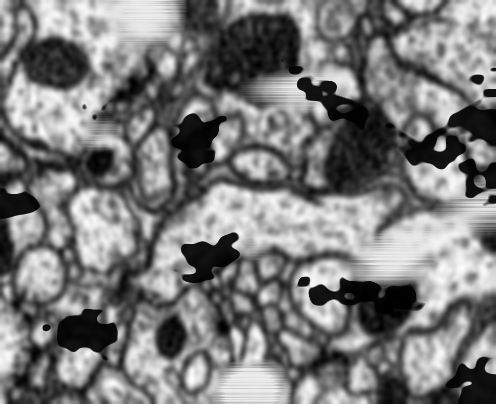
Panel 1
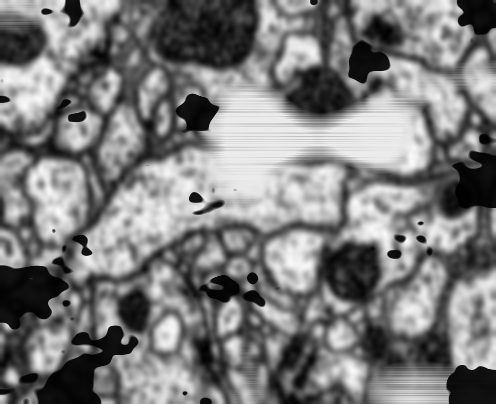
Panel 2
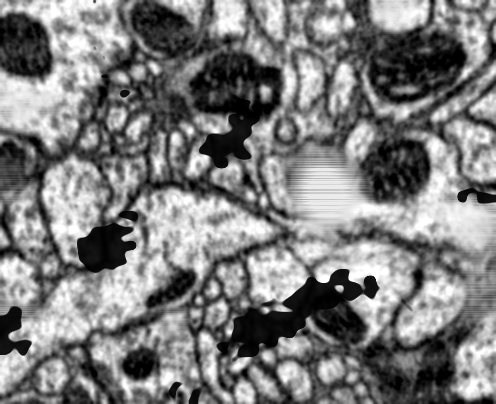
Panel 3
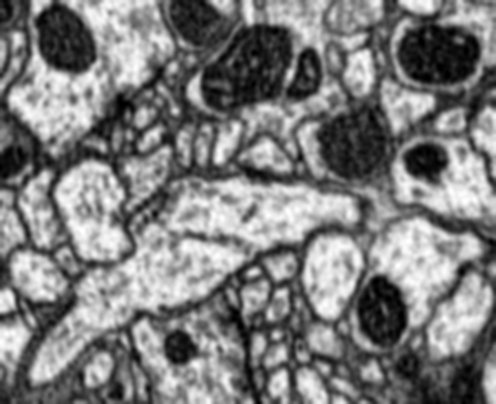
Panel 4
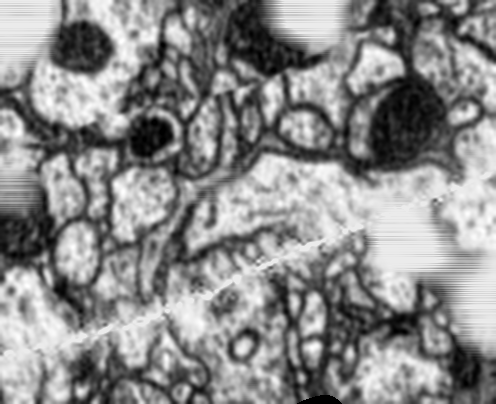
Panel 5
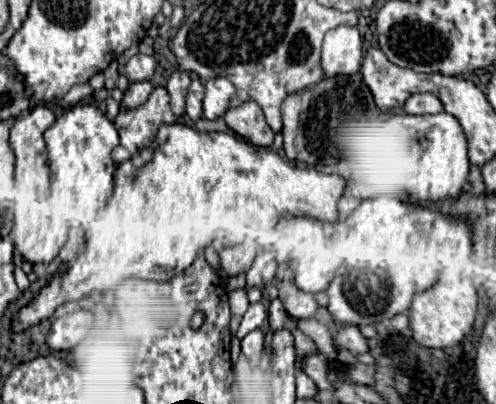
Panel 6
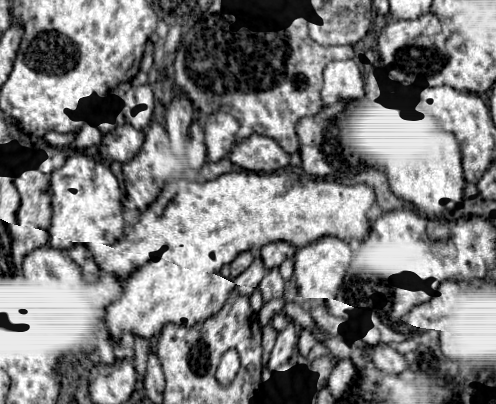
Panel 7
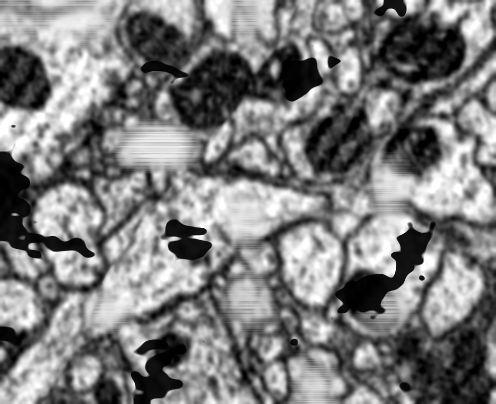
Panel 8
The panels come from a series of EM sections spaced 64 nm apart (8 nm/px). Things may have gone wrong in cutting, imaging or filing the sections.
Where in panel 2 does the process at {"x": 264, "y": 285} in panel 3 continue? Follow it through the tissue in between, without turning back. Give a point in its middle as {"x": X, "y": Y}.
{"x": 291, "y": 259}

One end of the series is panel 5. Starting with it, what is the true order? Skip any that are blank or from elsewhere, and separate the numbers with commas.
5, 1, 2, 7, 6, 4, 8, 3

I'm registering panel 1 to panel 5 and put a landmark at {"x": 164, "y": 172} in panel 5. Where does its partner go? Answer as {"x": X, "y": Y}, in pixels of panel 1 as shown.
{"x": 121, "y": 202}

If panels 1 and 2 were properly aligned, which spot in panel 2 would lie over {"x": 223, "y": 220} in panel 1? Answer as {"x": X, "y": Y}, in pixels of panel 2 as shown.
{"x": 185, "y": 186}

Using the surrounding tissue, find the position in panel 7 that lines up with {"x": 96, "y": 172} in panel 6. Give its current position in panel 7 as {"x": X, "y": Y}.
{"x": 101, "y": 215}

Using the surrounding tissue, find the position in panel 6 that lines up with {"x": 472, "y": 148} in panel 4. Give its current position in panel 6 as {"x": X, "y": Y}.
{"x": 455, "y": 124}

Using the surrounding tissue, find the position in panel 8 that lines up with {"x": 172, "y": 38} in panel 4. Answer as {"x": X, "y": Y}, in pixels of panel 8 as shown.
{"x": 132, "y": 56}

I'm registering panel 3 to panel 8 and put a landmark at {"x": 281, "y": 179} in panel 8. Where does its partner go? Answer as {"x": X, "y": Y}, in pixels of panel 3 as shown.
{"x": 259, "y": 206}

